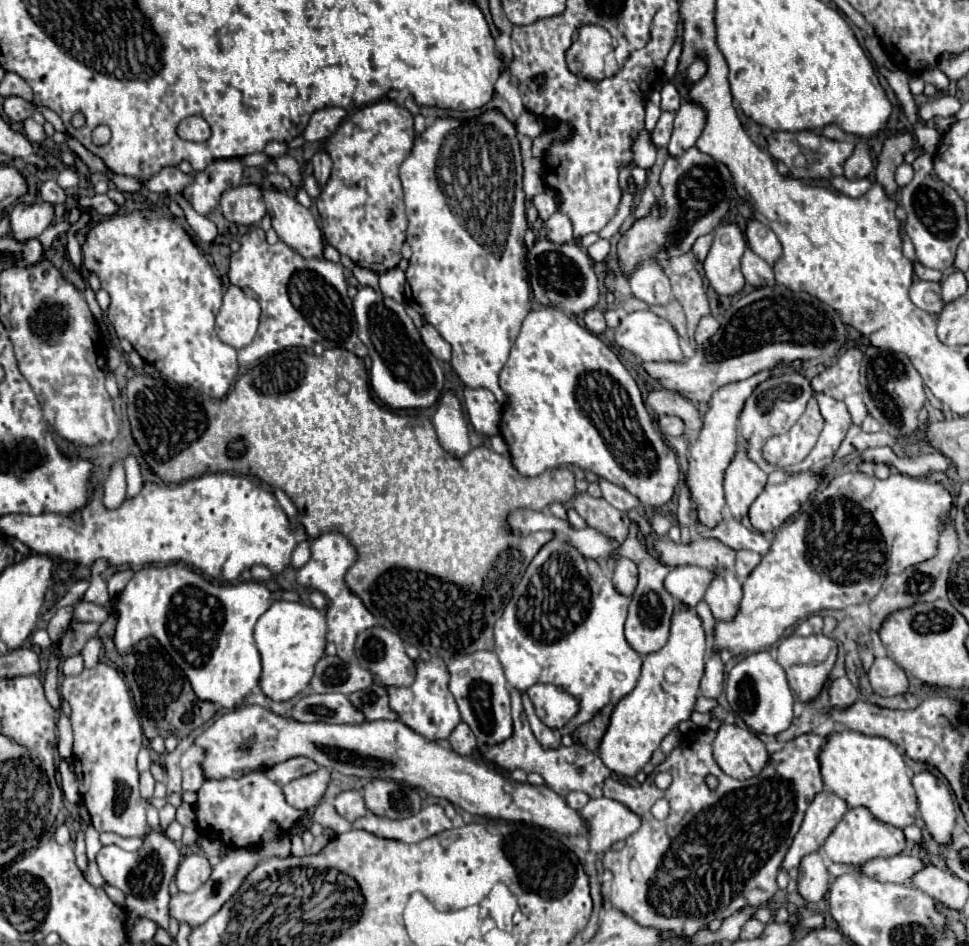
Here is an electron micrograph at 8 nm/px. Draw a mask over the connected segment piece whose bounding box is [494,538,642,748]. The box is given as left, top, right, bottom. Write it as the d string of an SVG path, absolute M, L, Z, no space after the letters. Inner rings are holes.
M556 538L546 542L530 562L524 578L514 590L512 600L504 608L502 618L494 626L494 640L496 640L494 652L500 658L508 684L518 692L522 692L524 712L528 716L534 736L544 748L558 748L562 734L572 734L576 726L592 720L602 706L618 704L620 698L624 698L634 690L640 676L642 658L636 650L630 648L630 644L624 638L624 620L626 620L628 604L630 598L614 590L610 578L602 574L600 566L594 560L582 558L580 552L574 550L568 542ZM536 682L548 682L560 686L578 700L578 714L564 728L560 730L546 728L536 716L534 706L526 696L526 690Z

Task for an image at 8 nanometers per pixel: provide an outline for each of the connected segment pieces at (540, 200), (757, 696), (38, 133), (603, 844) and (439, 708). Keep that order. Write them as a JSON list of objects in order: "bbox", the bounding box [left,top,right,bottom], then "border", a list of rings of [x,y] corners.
[{"bbox":[532,192,556,220],"border":[[[546,192],[536,194],[532,198],[532,202],[534,202],[534,206],[536,206],[536,210],[538,210],[538,214],[540,214],[542,220],[548,220],[556,212],[556,200],[550,194],[546,194]]]},{"bbox":[726,652,794,734],"border":[[[754,652],[750,656],[744,656],[730,672],[726,680],[726,696],[730,702],[730,708],[736,716],[740,716],[746,726],[756,734],[780,734],[792,724],[792,706],[794,696],[786,682],[786,674],[782,666],[770,656],[770,652]]]},{"bbox":[23,117,48,142],"border":[[[32,117],[23,122],[23,131],[30,142],[40,142],[48,136],[44,132],[43,125],[38,124]]]},{"bbox":[582,798,640,854],"border":[[[594,798],[582,810],[588,830],[590,852],[602,854],[612,848],[614,842],[628,838],[632,832],[640,828],[640,818],[630,812],[624,804],[610,798]]]},{"bbox":[386,658,460,740],"border":[[[430,658],[428,662],[416,660],[416,680],[412,686],[406,686],[406,688],[386,686],[386,692],[390,698],[390,708],[398,714],[400,722],[404,722],[408,728],[418,732],[426,740],[448,738],[450,732],[460,722],[460,712],[458,712],[454,696],[450,696],[448,680],[450,680],[450,672],[448,672],[444,660],[440,660],[440,658]]]}]

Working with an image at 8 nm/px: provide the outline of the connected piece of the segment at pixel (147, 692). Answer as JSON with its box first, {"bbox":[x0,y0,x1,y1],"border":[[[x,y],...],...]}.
{"bbox":[96,616,214,740],"border":[[[110,616],[96,632],[96,636],[102,640],[104,644],[104,654],[110,662],[114,662],[126,676],[138,716],[140,716],[140,724],[142,724],[142,732],[148,740],[152,740],[154,736],[178,736],[178,738],[186,738],[194,728],[202,726],[204,722],[208,722],[214,716],[214,704],[212,702],[202,702],[196,698],[188,678],[182,674],[182,670],[172,662],[172,658],[168,656],[168,652],[154,640],[154,638],[146,638],[142,640],[132,654],[126,656],[118,656],[116,646],[112,642],[112,634],[114,634],[114,616]]]}

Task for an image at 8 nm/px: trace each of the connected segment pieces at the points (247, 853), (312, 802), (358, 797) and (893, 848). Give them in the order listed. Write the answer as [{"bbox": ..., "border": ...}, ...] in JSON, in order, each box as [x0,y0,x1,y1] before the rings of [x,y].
[{"bbox":[170,848,260,928],"border":[[[238,848],[232,854],[224,856],[212,870],[212,876],[206,884],[202,884],[202,888],[198,888],[192,894],[186,892],[176,892],[170,894],[170,918],[178,920],[180,924],[186,922],[190,928],[196,928],[198,924],[204,924],[212,914],[216,914],[220,910],[220,906],[230,900],[230,896],[240,888],[240,884],[244,882],[246,874],[260,862],[260,856],[254,850],[246,850],[246,848]]]},{"bbox":[284,768,330,810],"border":[[[318,768],[318,772],[300,776],[284,786],[286,802],[300,810],[312,810],[322,800],[328,782],[330,782],[330,772],[326,768]]]},{"bbox":[334,790,368,822],"border":[[[348,790],[348,792],[342,792],[340,796],[336,796],[334,808],[348,822],[354,822],[354,820],[358,820],[358,818],[362,818],[362,816],[368,814],[362,794],[356,792],[356,790]]]},{"bbox":[824,808,906,864],"border":[[[850,808],[846,816],[840,820],[840,824],[834,828],[834,832],[824,842],[824,852],[832,862],[840,864],[864,864],[872,858],[886,858],[896,856],[904,850],[906,840],[904,832],[896,826],[890,826],[876,816],[868,808]]]}]

